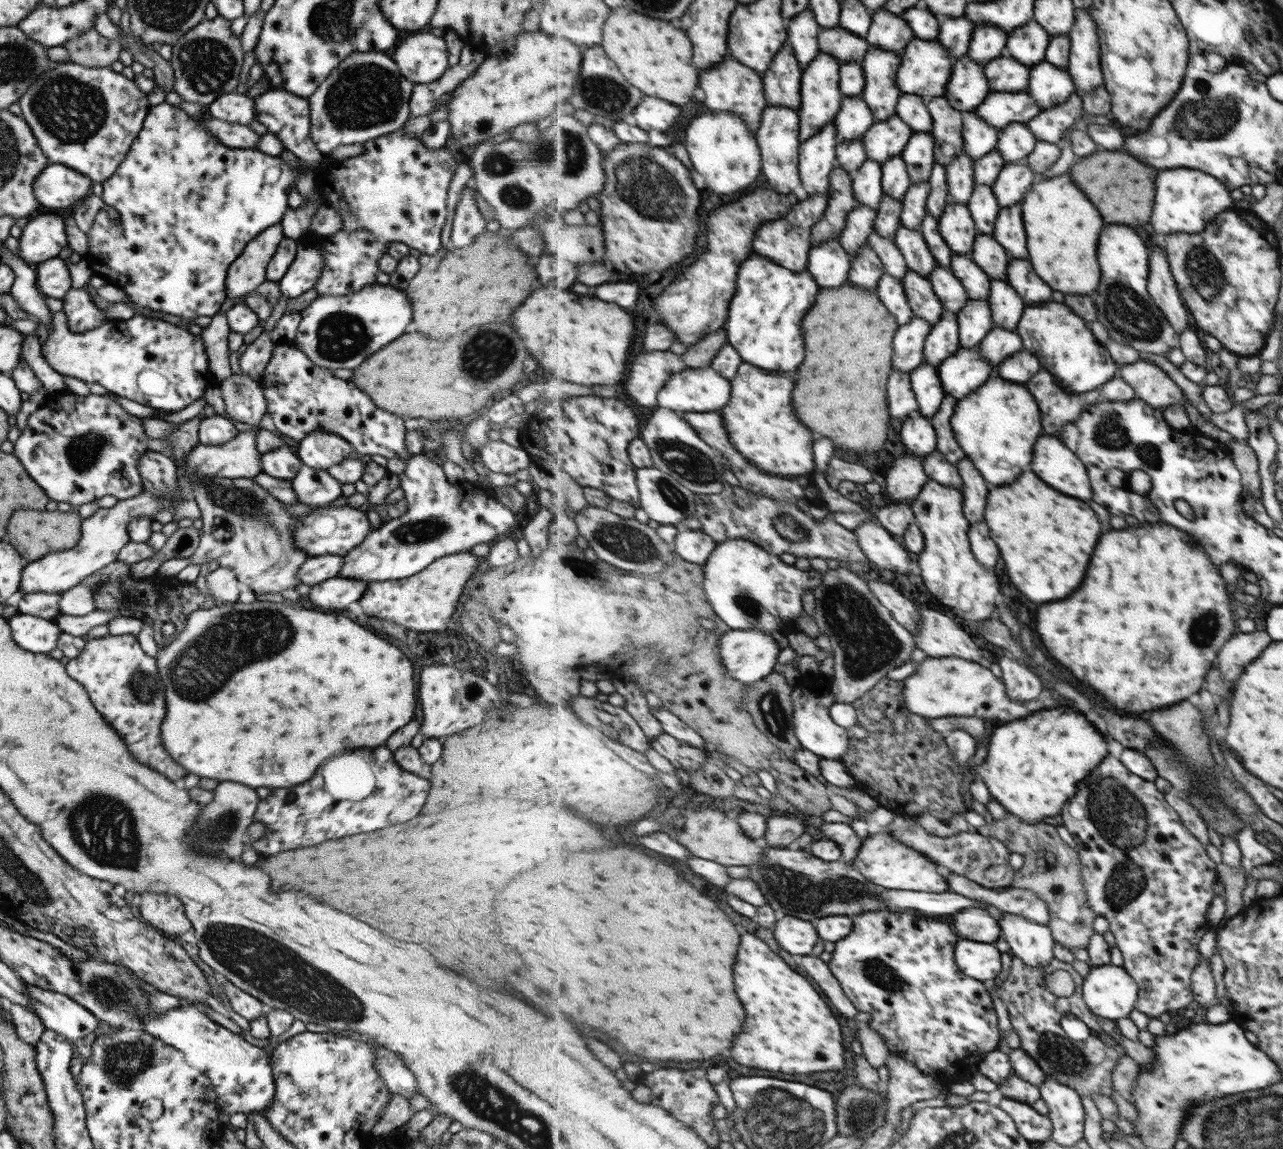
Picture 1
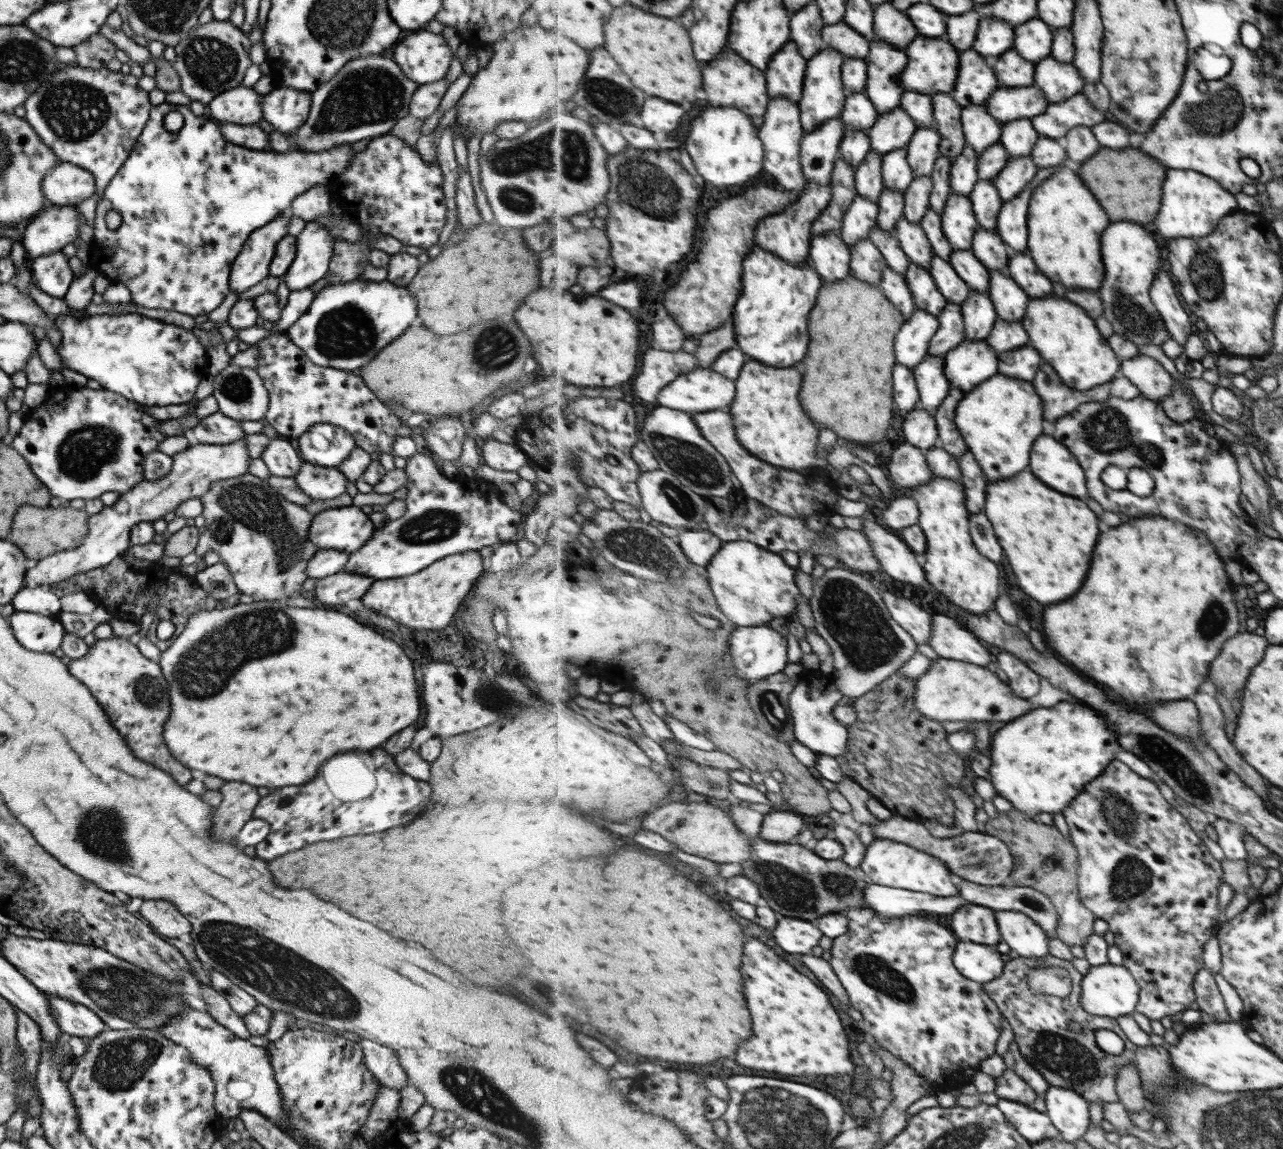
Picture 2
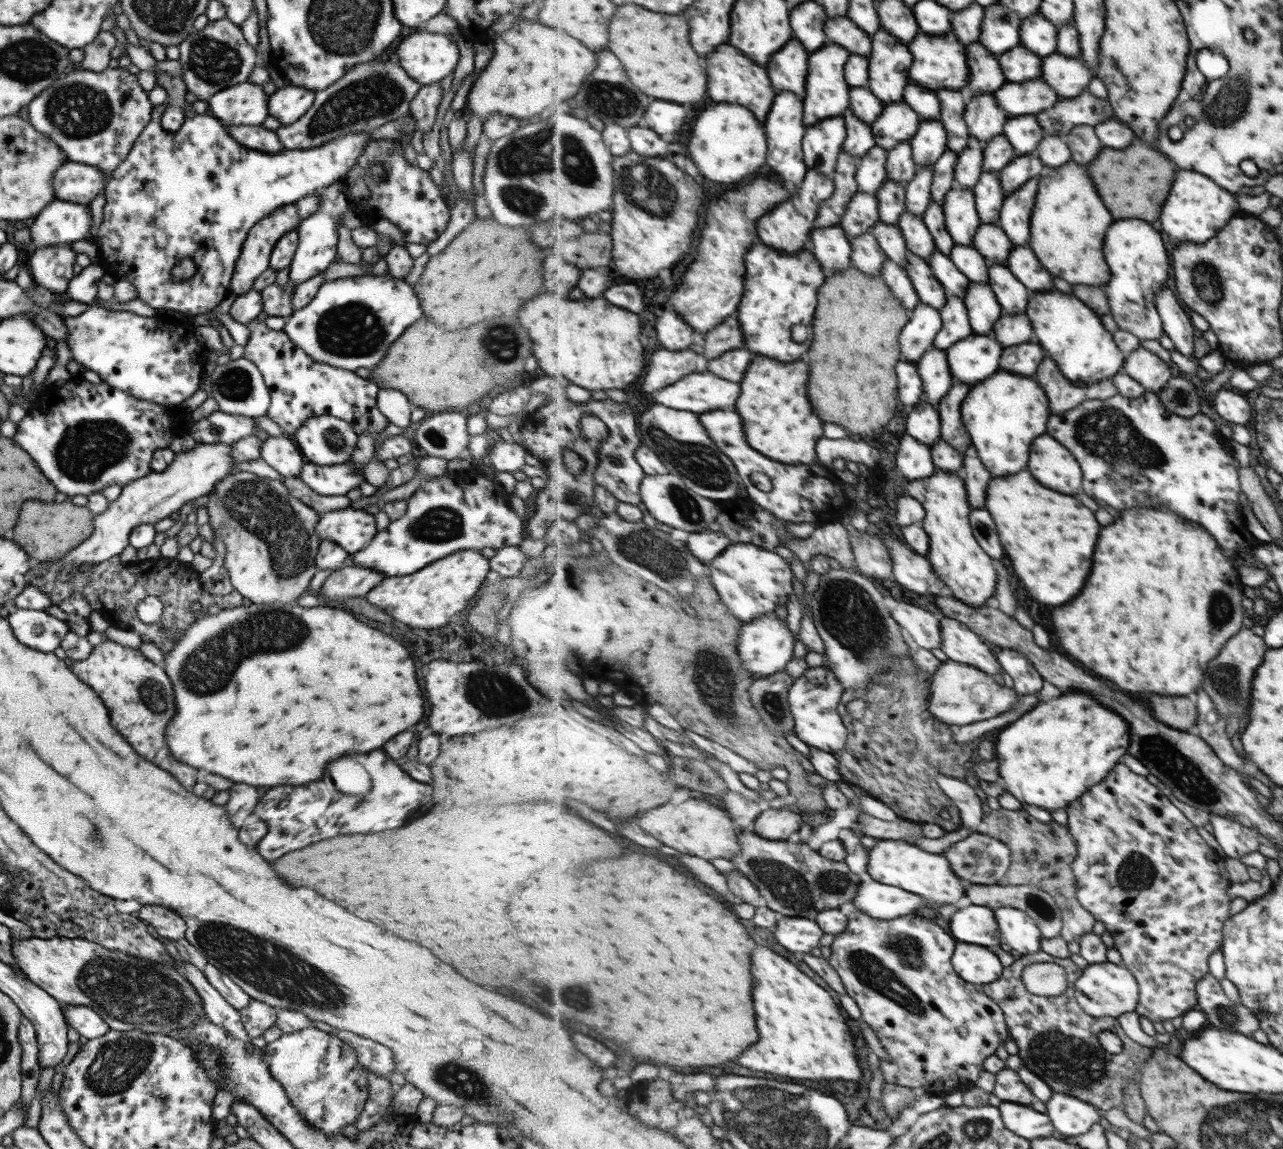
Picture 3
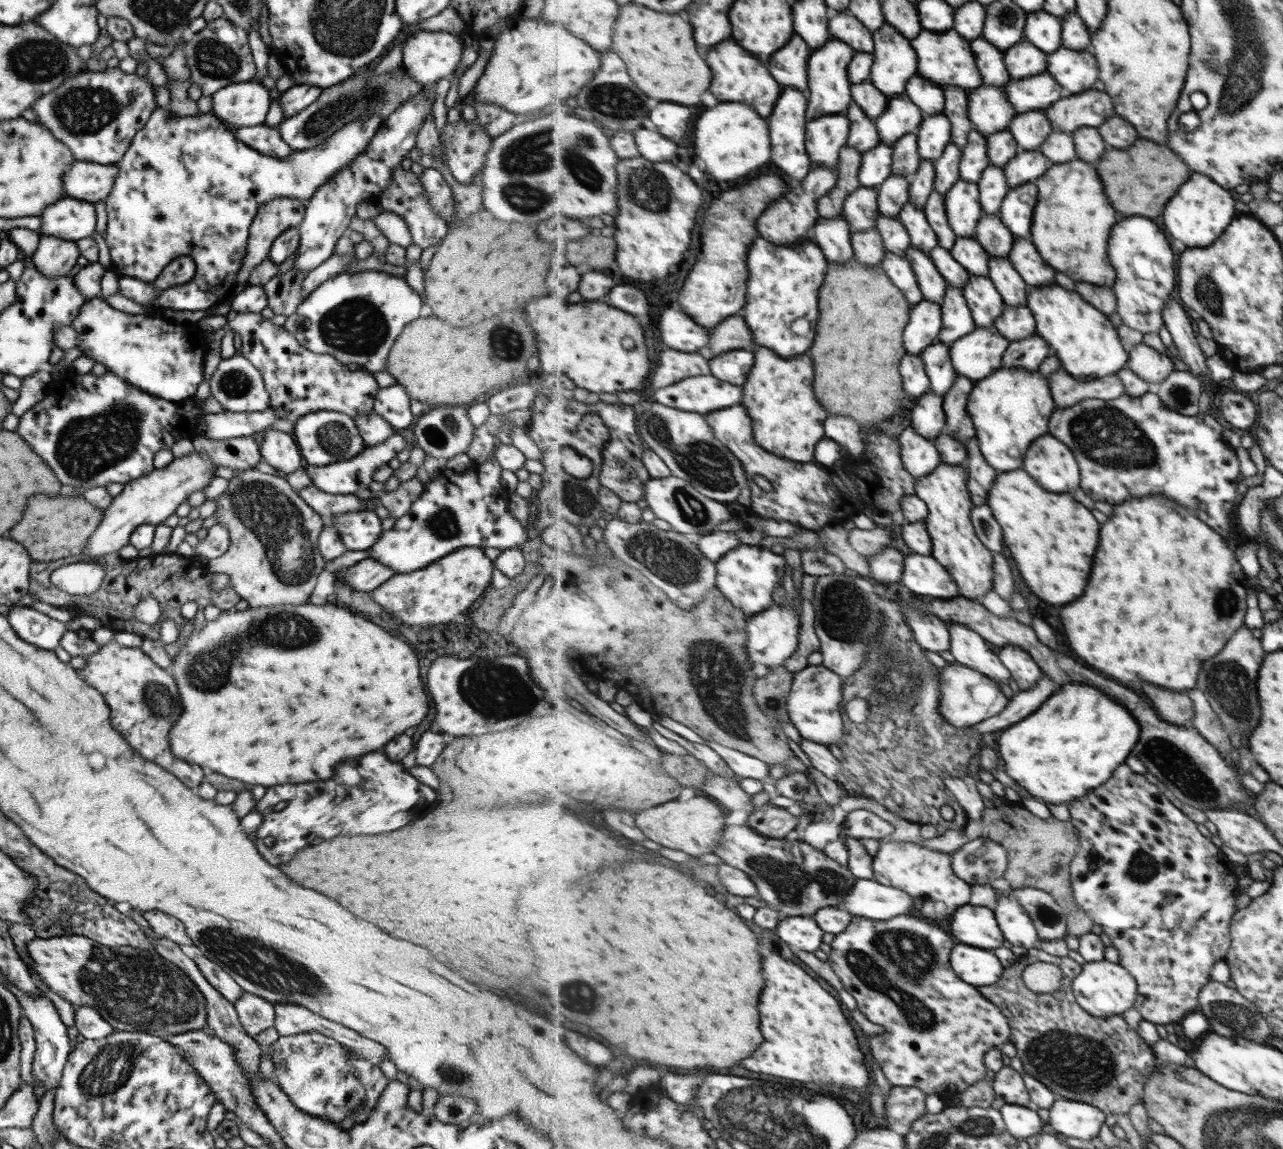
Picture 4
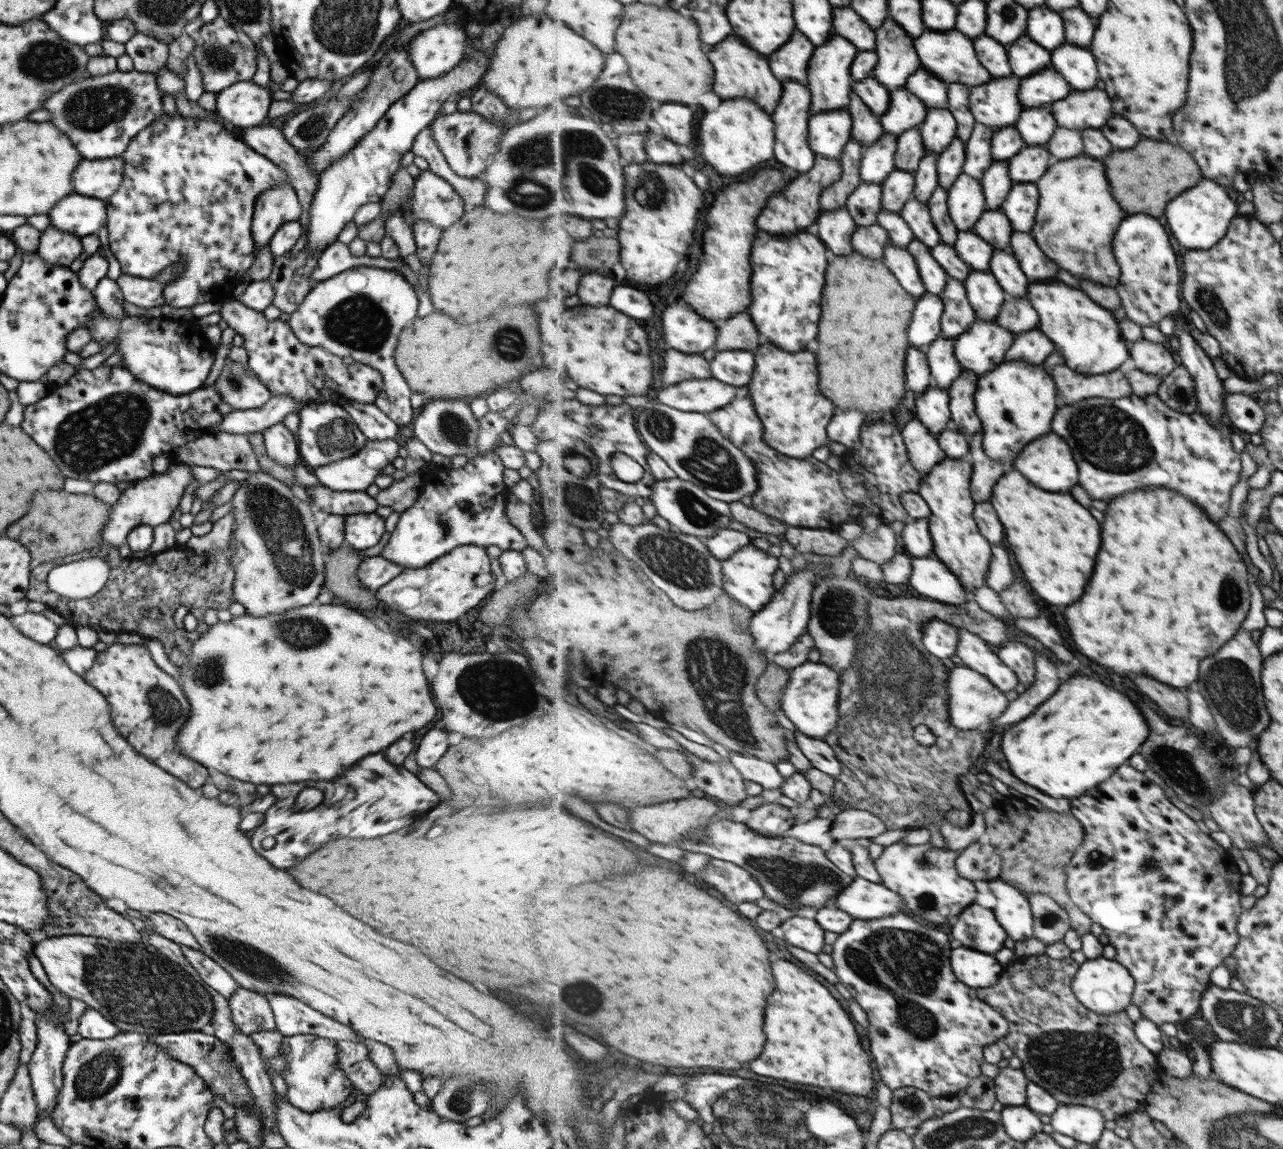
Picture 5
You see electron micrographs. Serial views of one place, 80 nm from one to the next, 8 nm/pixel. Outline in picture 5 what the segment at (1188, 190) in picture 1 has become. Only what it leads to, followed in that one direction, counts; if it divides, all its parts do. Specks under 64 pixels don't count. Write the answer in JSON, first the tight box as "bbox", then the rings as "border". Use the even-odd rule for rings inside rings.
{"bbox":[1165,178,1235,250],"border":[[[1204,178],[1201,180],[1201,186],[1191,188],[1185,192],[1185,196],[1179,196],[1169,204],[1169,212],[1165,212],[1169,220],[1169,228],[1173,236],[1187,248],[1193,250],[1209,250],[1223,239],[1228,233],[1227,226],[1231,226],[1231,218],[1235,216],[1235,202],[1229,200],[1229,196],[1223,192],[1223,188],[1217,184],[1217,181]]]}

